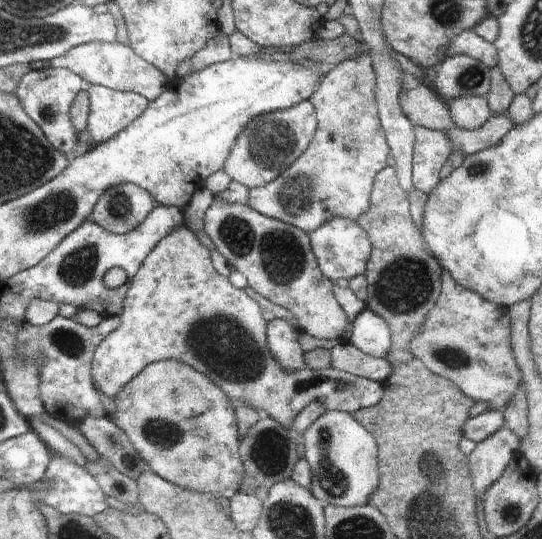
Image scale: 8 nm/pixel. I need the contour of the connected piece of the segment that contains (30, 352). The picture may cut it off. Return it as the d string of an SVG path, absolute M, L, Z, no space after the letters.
M59 315L41 326L32 325L27 320L23 322L18 334L20 355L24 359L40 360L40 399L53 418L74 425L79 425L87 417L107 418L104 402L92 383L92 362L95 349L121 323L117 315L104 317L99 326L92 329Z

